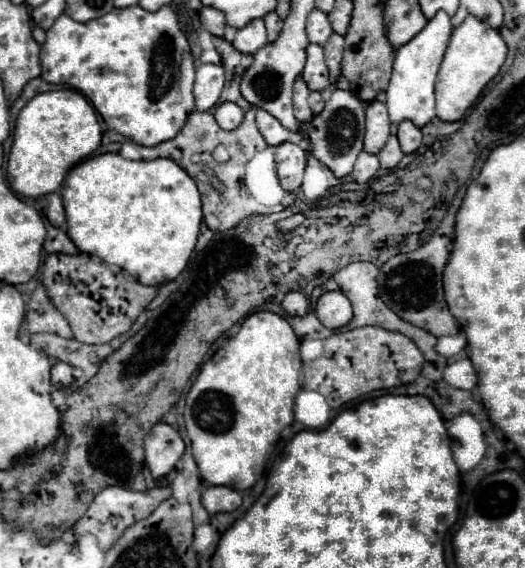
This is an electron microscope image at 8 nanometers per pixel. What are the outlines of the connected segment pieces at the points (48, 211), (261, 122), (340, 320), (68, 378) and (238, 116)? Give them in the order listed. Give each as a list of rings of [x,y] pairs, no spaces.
[[[49,193],[45,197],[39,197],[39,205],[51,225],[55,225],[55,227],[65,225],[65,209],[63,209],[63,201],[61,201],[59,193]]]
[[[257,109],[257,127],[269,145],[281,145],[291,139],[291,133],[265,109]]]
[[[343,291],[323,293],[317,301],[315,313],[321,319],[321,323],[325,323],[325,327],[329,327],[329,329],[341,329],[353,319],[351,303]]]
[[[57,363],[57,365],[51,369],[51,385],[53,385],[53,387],[63,389],[63,387],[69,387],[73,381],[75,381],[75,377],[73,377],[73,367],[71,367],[71,365],[67,365],[67,363]]]
[[[221,103],[221,105],[217,105],[215,121],[219,123],[219,127],[235,129],[235,127],[239,127],[241,119],[243,119],[243,109],[237,107],[235,103]]]

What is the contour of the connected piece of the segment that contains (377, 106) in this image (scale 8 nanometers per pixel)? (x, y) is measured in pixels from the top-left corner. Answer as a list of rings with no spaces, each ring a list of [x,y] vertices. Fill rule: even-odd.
[[[379,101],[369,103],[367,107],[367,125],[365,125],[365,151],[369,153],[379,153],[383,145],[387,143],[387,137],[391,135],[389,131],[391,121],[387,115],[387,107]]]

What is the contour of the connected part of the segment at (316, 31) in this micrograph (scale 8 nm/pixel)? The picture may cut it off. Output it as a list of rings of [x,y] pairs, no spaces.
[[[313,9],[307,17],[307,37],[309,37],[309,41],[323,47],[331,33],[333,33],[333,29],[331,29],[331,23],[329,23],[327,15],[323,11]]]

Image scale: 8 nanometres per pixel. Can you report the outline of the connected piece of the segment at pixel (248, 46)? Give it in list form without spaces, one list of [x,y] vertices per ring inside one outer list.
[[[253,19],[245,27],[237,29],[233,45],[241,53],[255,53],[263,45],[267,45],[267,35],[265,35],[265,25],[263,19]]]

